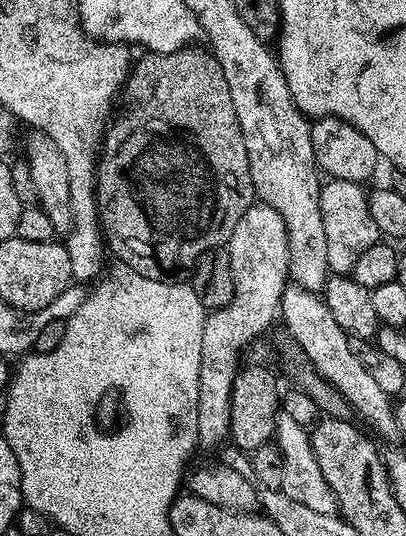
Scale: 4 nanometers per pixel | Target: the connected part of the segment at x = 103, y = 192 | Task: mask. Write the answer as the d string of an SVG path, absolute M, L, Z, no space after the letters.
M190 45L175 53L167 53L154 57L145 53L141 60L132 64L129 77L123 88L123 98L115 118L108 124L105 138L101 144L97 161L97 218L101 224L103 238L108 250L118 255L124 266L132 267L148 279L166 278L165 271L177 271L180 267L192 268L201 256L208 251L216 251L228 244L231 233L235 233L235 225L239 225L239 217L247 213L247 209L255 202L255 192L251 181L251 165L247 161L247 145L243 141L243 133L239 129L239 117L235 117L235 105L231 105L231 89L227 89L227 81L223 77L223 69L212 50L201 45Z

